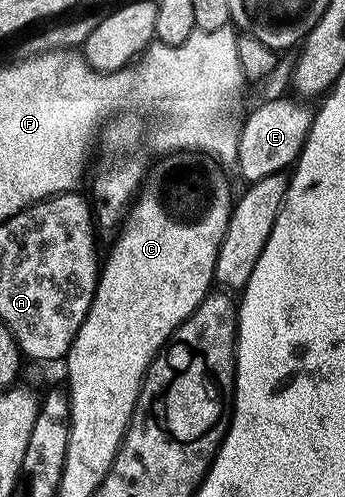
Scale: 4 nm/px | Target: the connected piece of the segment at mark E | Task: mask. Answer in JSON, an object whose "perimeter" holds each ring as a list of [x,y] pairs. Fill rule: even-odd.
{"perimeter":[[[282,96],[272,98],[269,101],[262,101],[249,114],[249,119],[245,122],[245,127],[241,130],[241,135],[237,138],[235,149],[238,152],[238,166],[241,178],[245,178],[246,183],[258,182],[264,176],[269,176],[286,171],[292,167],[297,158],[301,155],[301,150],[305,146],[305,141],[309,135],[309,130],[313,126],[312,109],[308,110],[296,97]]]}

